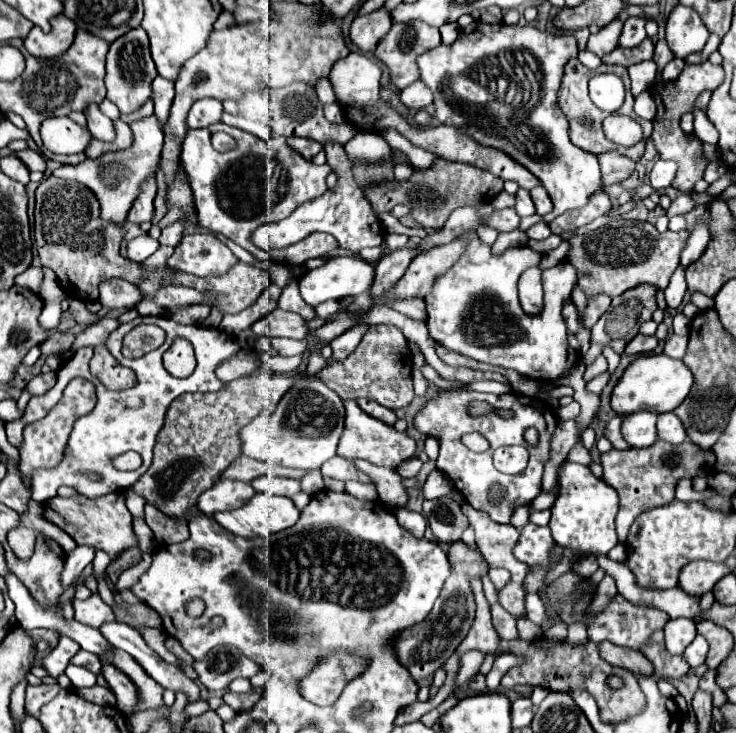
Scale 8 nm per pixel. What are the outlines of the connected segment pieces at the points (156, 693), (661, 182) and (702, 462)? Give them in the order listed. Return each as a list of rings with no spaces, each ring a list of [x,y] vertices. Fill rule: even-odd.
[[[115,649],[115,667],[121,669],[127,677],[131,677],[133,683],[137,685],[137,689],[139,689],[139,707],[137,707],[137,711],[163,705],[163,699],[161,699],[163,687],[159,687],[159,683],[155,683],[135,661],[131,661],[131,657],[125,651]]]
[[[657,161],[649,173],[649,179],[651,179],[651,187],[655,191],[663,191],[667,187],[671,187],[673,179],[675,179],[675,173],[677,173],[677,163],[671,163],[671,161]]]
[[[657,441],[647,449],[611,449],[601,455],[603,479],[619,493],[619,513],[617,513],[617,535],[623,543],[627,539],[627,531],[647,509],[655,509],[663,503],[675,499],[675,487],[679,479],[693,479],[699,475],[707,475],[715,467],[715,455],[711,451],[703,451],[693,441],[683,441],[681,445],[671,445],[667,441]]]

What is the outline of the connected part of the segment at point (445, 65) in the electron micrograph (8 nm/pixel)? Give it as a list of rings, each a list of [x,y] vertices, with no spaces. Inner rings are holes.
[[[473,21],[461,31],[453,45],[439,45],[417,57],[421,75],[419,79],[433,91],[435,97],[435,117],[443,125],[455,127],[479,145],[495,147],[507,153],[525,169],[529,169],[543,183],[553,201],[549,219],[585,207],[589,203],[589,197],[597,191],[605,193],[597,155],[587,153],[569,141],[567,119],[557,107],[557,91],[563,79],[563,67],[571,57],[577,55],[577,51],[577,39],[573,33],[549,33],[539,31],[531,25],[509,27],[503,23],[487,25]]]

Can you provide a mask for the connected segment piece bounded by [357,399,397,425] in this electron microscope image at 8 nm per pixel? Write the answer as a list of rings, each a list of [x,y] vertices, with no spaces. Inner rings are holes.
[[[359,399],[359,401],[357,401],[357,405],[359,405],[359,407],[367,413],[367,415],[371,415],[371,417],[375,417],[375,419],[379,419],[379,421],[387,423],[387,425],[393,425],[393,423],[397,421],[395,411],[391,411],[391,409],[383,407],[383,405],[375,403],[375,401],[369,401],[369,399]]]

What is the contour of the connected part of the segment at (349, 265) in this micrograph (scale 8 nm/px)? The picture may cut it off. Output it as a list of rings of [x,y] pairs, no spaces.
[[[329,257],[321,267],[299,279],[299,291],[307,305],[317,307],[329,299],[355,297],[371,287],[373,267],[357,257]]]

